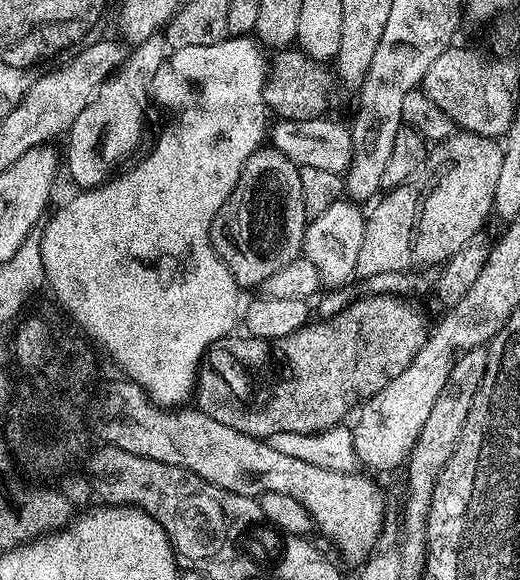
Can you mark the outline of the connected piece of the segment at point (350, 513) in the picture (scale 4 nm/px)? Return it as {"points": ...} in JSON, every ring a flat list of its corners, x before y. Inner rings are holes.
{"points":[[114,384,114,387,104,390,94,403,94,427,101,436,106,437,107,443,111,446,118,446,120,450,129,448,131,452,140,452,140,458,152,458,156,462,180,466,229,492,255,498,268,491,290,495,304,506,304,510,313,520,313,527,318,532,322,531,342,551,344,559,363,562,371,559,370,551,373,550,374,543,382,532,382,519,386,516,386,496,376,481,369,480,366,476,354,476,353,471,337,472,334,469,321,469,320,466,304,462,303,459,280,454,265,439,240,434,240,430,232,430,232,426,216,422,216,418,201,410,182,411,186,410,170,410,165,415,158,415,158,412,154,412,154,409,146,404,146,400,142,399,142,394,137,388]]}

